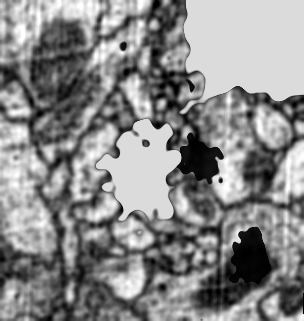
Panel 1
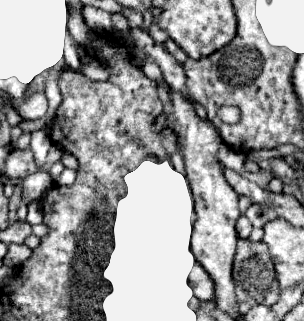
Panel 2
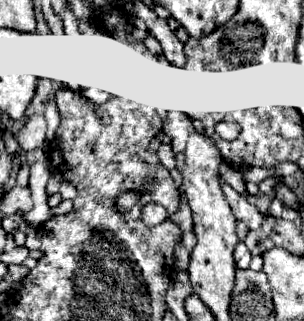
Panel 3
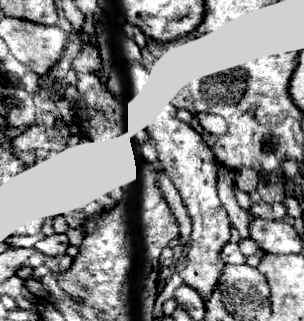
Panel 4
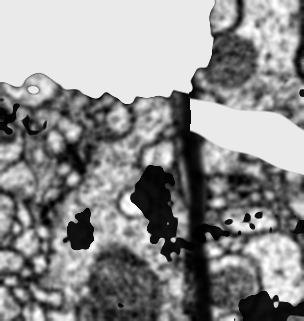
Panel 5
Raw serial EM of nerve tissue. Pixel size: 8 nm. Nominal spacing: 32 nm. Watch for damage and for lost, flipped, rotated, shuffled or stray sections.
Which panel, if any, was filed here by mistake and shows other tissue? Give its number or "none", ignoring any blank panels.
1

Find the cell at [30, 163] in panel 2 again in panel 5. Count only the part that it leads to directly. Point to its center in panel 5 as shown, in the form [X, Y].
[20, 178]

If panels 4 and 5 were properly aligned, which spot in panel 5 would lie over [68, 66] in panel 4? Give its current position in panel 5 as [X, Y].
[59, 102]

